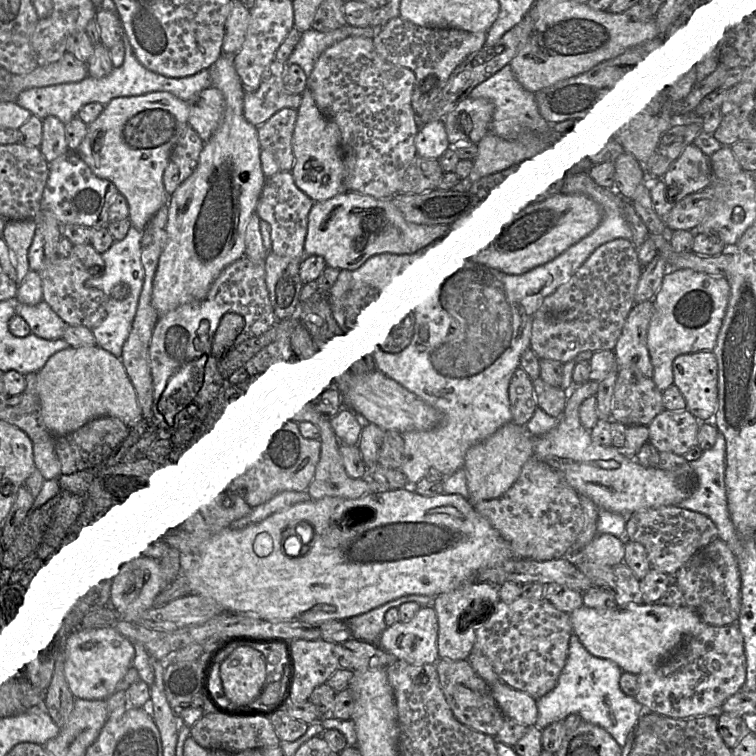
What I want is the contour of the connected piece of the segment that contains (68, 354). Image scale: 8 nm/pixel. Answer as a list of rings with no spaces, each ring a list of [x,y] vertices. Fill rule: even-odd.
[[[70,347],[53,355],[45,367],[37,373],[36,390],[40,398],[44,423],[54,436],[67,436],[86,424],[102,418],[124,420],[133,425],[141,436],[154,429],[152,411],[143,412],[124,362],[102,347]]]

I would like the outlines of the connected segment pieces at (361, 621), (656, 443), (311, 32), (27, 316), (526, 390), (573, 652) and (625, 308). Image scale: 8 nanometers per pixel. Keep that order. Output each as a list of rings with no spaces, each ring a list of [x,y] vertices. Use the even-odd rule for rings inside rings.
[[[407,595],[387,602],[366,613],[344,620],[351,629],[352,638],[366,641],[378,646],[383,631],[388,627],[385,623],[385,614],[391,608],[399,608],[406,602],[417,602],[423,606],[431,605],[433,597],[424,595]]]
[[[687,409],[681,411],[661,411],[648,425],[649,442],[660,452],[684,455],[690,448],[698,446],[699,420]]]
[[[346,25],[339,29],[320,32],[313,28],[302,32],[301,38],[288,59],[289,64],[299,65],[309,77],[320,55],[335,43],[352,36],[374,39],[382,28],[353,27]]]
[[[45,300],[32,306],[18,302],[16,314],[27,322],[32,334],[46,340],[62,339],[68,326]]]
[[[518,367],[514,372],[508,389],[512,422],[525,426],[537,408],[532,380]]]
[[[573,633],[569,641],[567,660],[555,688],[537,699],[538,718],[535,726],[543,730],[554,722],[564,721],[568,715],[578,714],[584,722],[604,728],[622,749],[640,716],[648,712],[635,697],[622,692],[622,673],[616,663],[590,654]]]
[[[620,238],[599,246],[569,281],[544,298],[532,321],[530,349],[539,359],[559,361],[562,364],[584,351],[613,351],[626,318],[635,305],[635,292],[641,272],[642,266],[631,241]]]

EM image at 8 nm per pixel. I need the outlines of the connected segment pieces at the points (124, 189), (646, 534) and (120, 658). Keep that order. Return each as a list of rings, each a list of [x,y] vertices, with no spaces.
[[[169,92],[117,97],[105,105],[95,121],[88,124],[87,134],[75,151],[97,177],[111,181],[126,198],[130,222],[138,230],[143,230],[159,209],[168,203],[163,174],[174,147],[189,126],[188,117],[189,101]]]
[[[661,506],[629,514],[625,540],[635,541],[644,546],[651,568],[667,575],[675,575],[698,550],[718,538],[717,534],[716,526],[704,514],[678,506]]]
[[[72,625],[72,633],[68,636],[66,641],[65,664],[64,664],[65,679],[67,681],[69,690],[71,691],[75,699],[76,698],[86,699],[86,700],[107,699],[109,696],[117,692],[118,684],[123,679],[127,671],[133,666],[134,657],[135,657],[135,649],[133,647],[132,642],[129,639],[123,637],[114,627],[104,627],[98,629],[73,632],[73,625]]]

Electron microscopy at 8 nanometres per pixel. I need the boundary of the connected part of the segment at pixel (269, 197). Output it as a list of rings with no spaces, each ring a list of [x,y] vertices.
[[[279,171],[266,179],[259,198],[256,214],[271,226],[273,254],[303,263],[310,256],[305,252],[305,241],[309,229],[310,213],[316,202],[300,189],[291,171]]]

